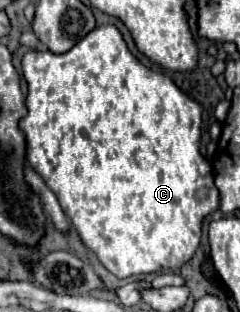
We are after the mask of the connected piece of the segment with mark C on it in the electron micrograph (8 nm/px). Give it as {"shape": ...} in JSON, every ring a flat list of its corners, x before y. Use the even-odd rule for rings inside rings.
{"shape":[[100,25,90,35,86,35,78,45,74,45,64,55,54,55,50,51,28,51,22,59,22,73,28,83,26,109,28,115,20,119,20,127,26,133,28,143,28,161,34,171,46,181,46,185,58,197,66,217,78,231,84,245,98,257,98,261,118,279,132,275,150,275,158,269,180,269,196,253,202,235,202,221,220,207,220,193,214,187,210,163,200,155,200,125,202,125,202,107,192,101,184,91,180,91,170,77,164,73,144,67,126,47,120,31,114,25]]}

